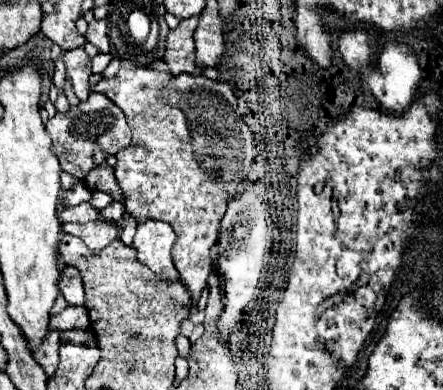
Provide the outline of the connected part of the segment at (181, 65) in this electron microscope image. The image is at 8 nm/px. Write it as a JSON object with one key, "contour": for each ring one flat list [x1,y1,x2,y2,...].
{"contour":[[190,16,170,30,166,40,166,64,174,76,186,72,196,72,196,48,194,48,194,30,198,26,198,16]]}

